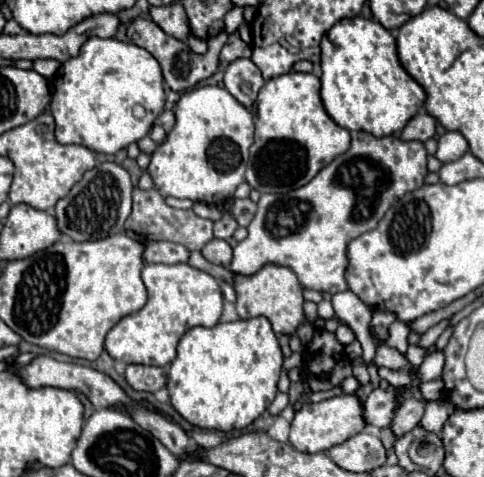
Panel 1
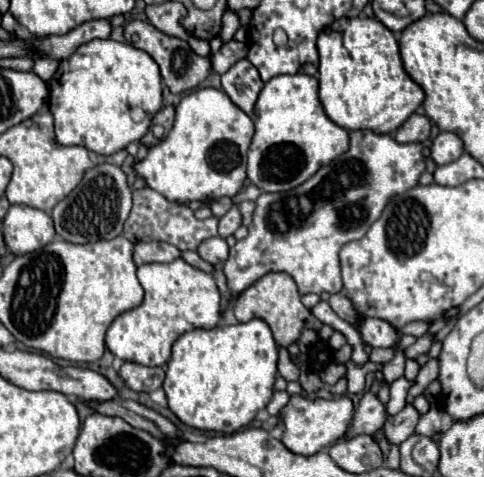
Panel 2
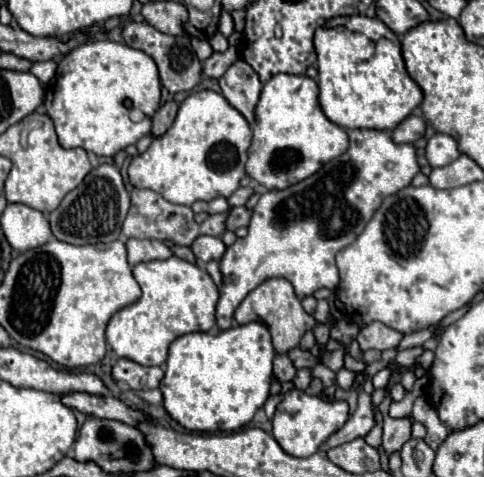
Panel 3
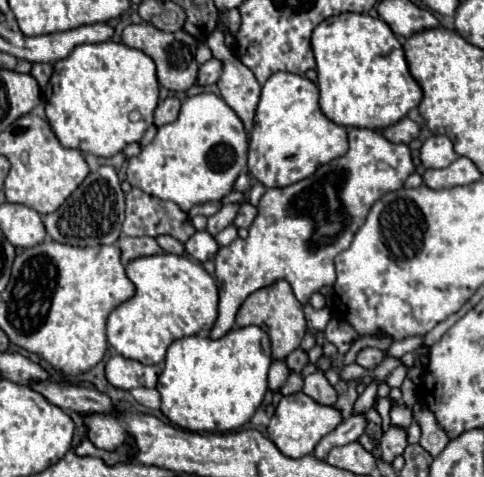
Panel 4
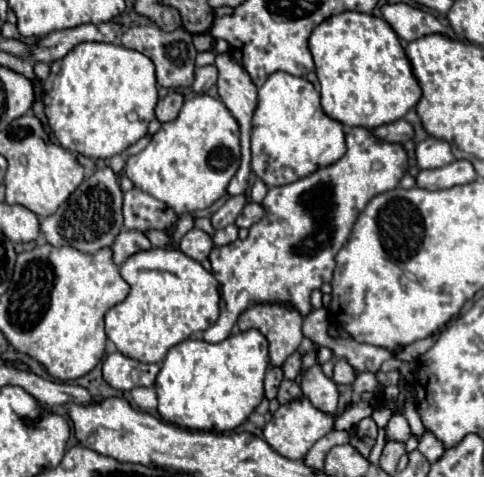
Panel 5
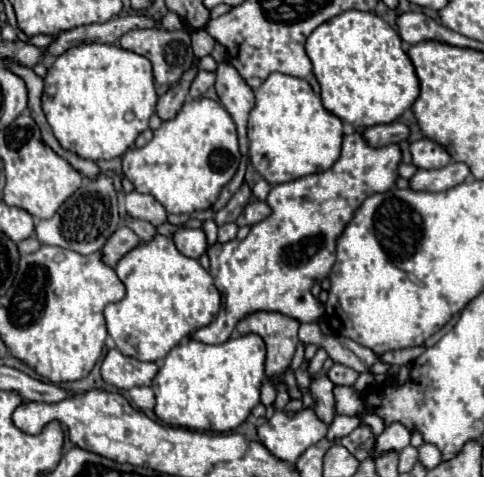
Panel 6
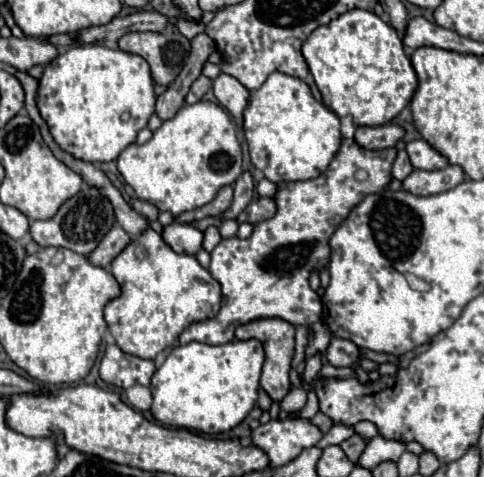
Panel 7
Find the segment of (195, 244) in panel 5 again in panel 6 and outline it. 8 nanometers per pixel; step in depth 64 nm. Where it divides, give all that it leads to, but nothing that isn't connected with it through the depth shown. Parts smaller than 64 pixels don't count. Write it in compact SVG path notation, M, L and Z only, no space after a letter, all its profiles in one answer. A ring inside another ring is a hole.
M182 226L172 234L172 240L174 240L176 248L188 258L198 260L206 252L206 236L204 236L202 228L186 228L186 226Z

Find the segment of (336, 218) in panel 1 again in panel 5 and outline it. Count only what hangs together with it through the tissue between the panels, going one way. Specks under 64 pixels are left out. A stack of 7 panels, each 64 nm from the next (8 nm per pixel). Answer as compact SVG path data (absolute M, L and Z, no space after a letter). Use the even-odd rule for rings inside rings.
M352 128L346 144L346 154L338 162L292 184L270 188L262 200L266 216L250 226L246 240L212 248L212 274L218 280L222 302L220 318L202 332L202 340L210 344L226 340L238 316L254 304L280 304L302 316L314 310L310 292L332 280L334 258L346 244L364 204L372 196L396 188L408 170L402 144L378 142L368 128Z

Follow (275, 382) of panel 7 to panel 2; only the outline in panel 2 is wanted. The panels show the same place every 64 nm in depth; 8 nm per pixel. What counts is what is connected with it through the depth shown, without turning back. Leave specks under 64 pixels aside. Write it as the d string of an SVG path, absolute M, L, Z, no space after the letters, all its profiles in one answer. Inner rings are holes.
M272 272L268 276L262 276L252 288L242 292L240 300L236 300L236 304L234 304L234 314L236 314L238 322L250 322L252 318L262 318L270 326L274 340L282 348L288 348L290 344L294 344L300 338L306 324L320 324L312 316L312 312L302 306L294 280L282 272Z

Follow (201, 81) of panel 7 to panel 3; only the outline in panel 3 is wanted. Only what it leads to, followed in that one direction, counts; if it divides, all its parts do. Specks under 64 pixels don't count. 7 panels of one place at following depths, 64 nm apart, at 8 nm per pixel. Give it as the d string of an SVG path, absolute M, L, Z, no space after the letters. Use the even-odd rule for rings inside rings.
M230 46L224 54L214 52L214 54L204 62L202 72L204 72L206 78L214 78L214 80L218 80L218 78L226 72L226 68L228 68L232 62L236 62L236 60L238 60L238 50L236 50L234 46Z

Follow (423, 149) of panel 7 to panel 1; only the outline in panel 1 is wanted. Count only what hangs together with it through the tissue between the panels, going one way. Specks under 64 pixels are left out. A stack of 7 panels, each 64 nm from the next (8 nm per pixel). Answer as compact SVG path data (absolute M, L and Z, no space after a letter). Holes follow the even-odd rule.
M446 132L444 136L438 138L438 150L434 156L444 164L458 160L466 152L468 152L468 142L464 140L464 136L458 132Z

